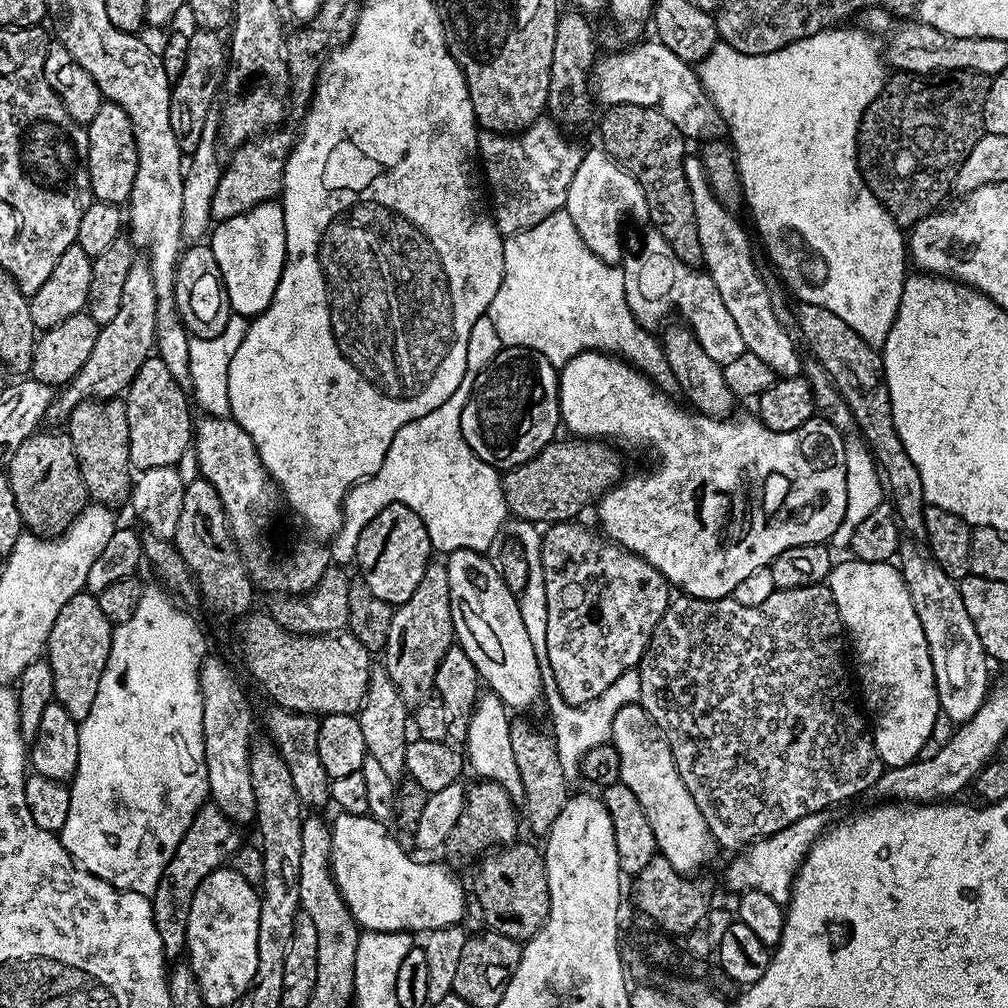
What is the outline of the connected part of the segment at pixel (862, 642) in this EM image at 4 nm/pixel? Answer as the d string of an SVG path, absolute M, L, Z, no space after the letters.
M855 558L847 559L841 564L840 561L833 563L826 583L832 591L843 631L850 641L850 648L856 651L856 660L860 663L860 684L868 695L867 711L876 712L870 716L872 744L878 750L883 764L888 768L901 768L912 763L925 751L924 743L931 738L932 731L936 728L937 713L941 711L939 698L934 694L936 684L930 650L926 648L922 622L915 614L910 590L901 581L899 567L892 562L883 564L862 562Z

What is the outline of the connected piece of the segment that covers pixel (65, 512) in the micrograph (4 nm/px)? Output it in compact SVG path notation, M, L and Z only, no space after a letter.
M37 431L22 442L6 467L6 475L25 526L40 534L52 534L67 528L84 511L90 497L76 461L72 439L63 431L44 431Z

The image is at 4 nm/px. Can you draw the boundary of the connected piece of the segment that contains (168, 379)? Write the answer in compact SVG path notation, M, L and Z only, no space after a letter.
M155 354L148 356L138 374L134 374L126 393L126 414L130 426L128 463L133 469L171 468L189 452L194 440L194 415L188 409L190 396L186 388L184 393L184 388L185 385L170 374L166 362Z

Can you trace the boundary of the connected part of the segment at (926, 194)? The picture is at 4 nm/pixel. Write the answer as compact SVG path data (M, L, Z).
M949 72L943 78L925 78L920 74L896 74L893 80L891 77L887 81L884 89L878 94L878 98L874 98L874 102L860 119L860 133L856 139L856 160L860 164L860 176L864 179L867 188L880 199L882 206L901 229L911 229L912 225L922 218L926 218L931 212L937 211L945 203L943 200L947 198L948 191L950 193L953 191L953 181L955 181L957 170L962 166L962 162L966 162L970 150L974 150L974 146L980 141L980 137L985 135L982 110L986 102L989 83L989 77L984 76L981 72Z

